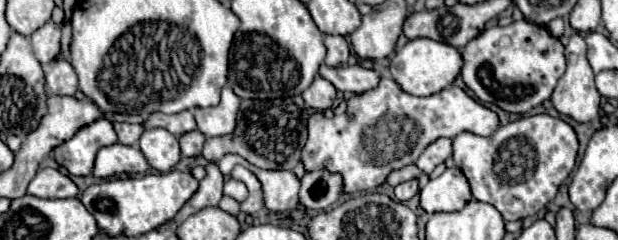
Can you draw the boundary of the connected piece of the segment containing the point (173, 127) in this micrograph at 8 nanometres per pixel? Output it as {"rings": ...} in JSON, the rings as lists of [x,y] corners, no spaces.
{"rings":[[[181,111],[181,113],[175,113],[175,115],[165,115],[165,113],[153,113],[147,117],[147,121],[143,123],[147,129],[151,127],[163,127],[167,129],[169,133],[173,133],[175,137],[187,133],[187,131],[193,131],[197,125],[195,125],[195,119],[193,119],[193,113],[191,111]]]}

